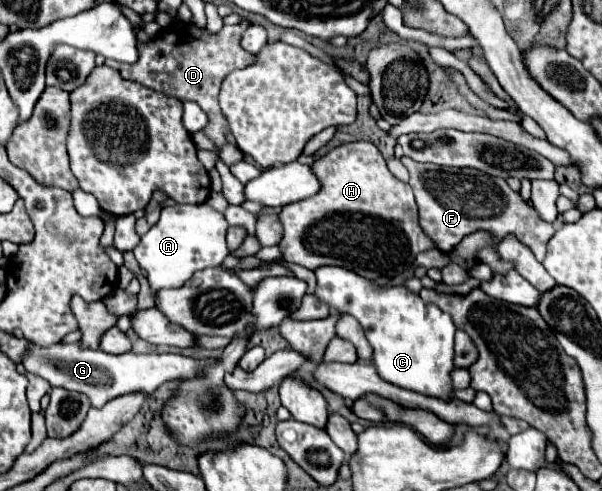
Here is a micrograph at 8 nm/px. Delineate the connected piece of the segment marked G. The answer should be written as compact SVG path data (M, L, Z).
M28 342L28 350L22 356L22 364L26 372L44 378L50 386L58 386L64 390L72 390L78 394L88 396L92 408L102 408L112 398L124 396L124 394L136 394L146 392L152 394L160 384L170 380L182 380L192 378L202 370L202 366L210 366L214 362L212 358L206 360L194 360L178 354L108 354L102 350L90 350L84 348L80 342L56 342L52 346L40 346L36 342Z

